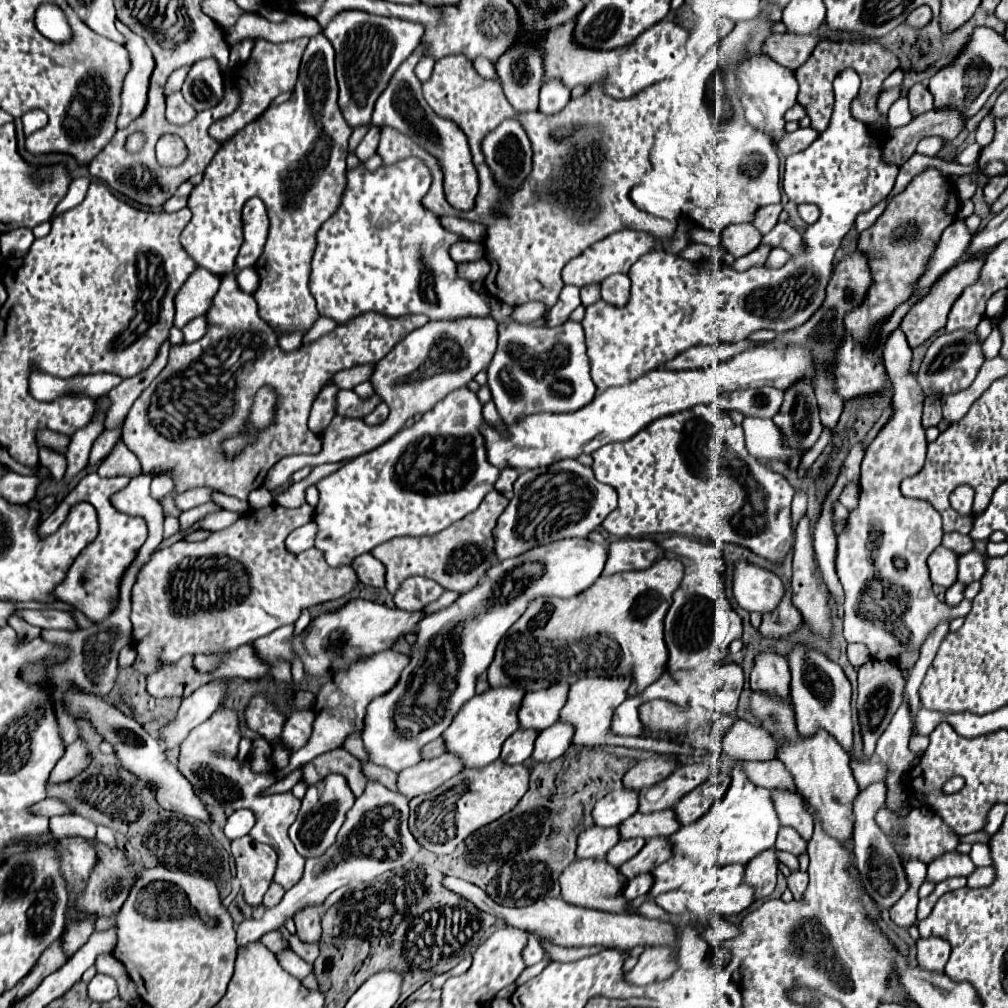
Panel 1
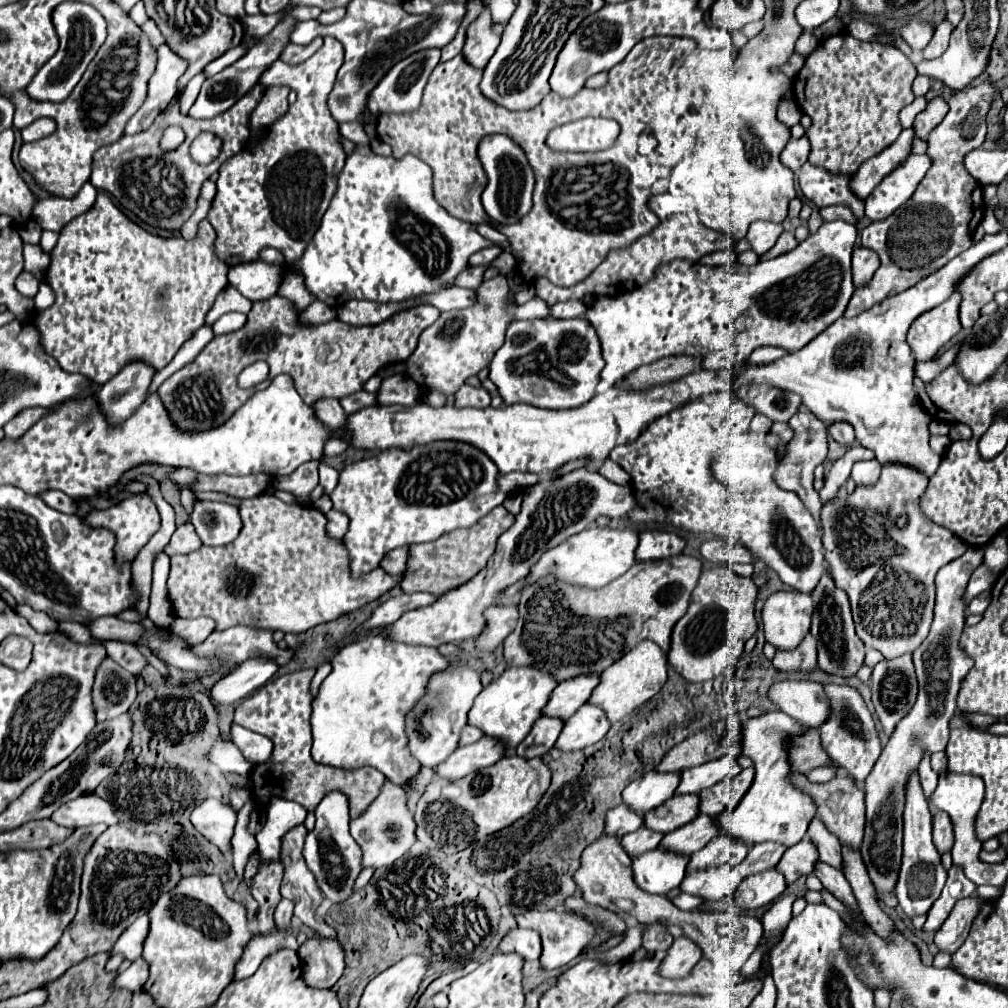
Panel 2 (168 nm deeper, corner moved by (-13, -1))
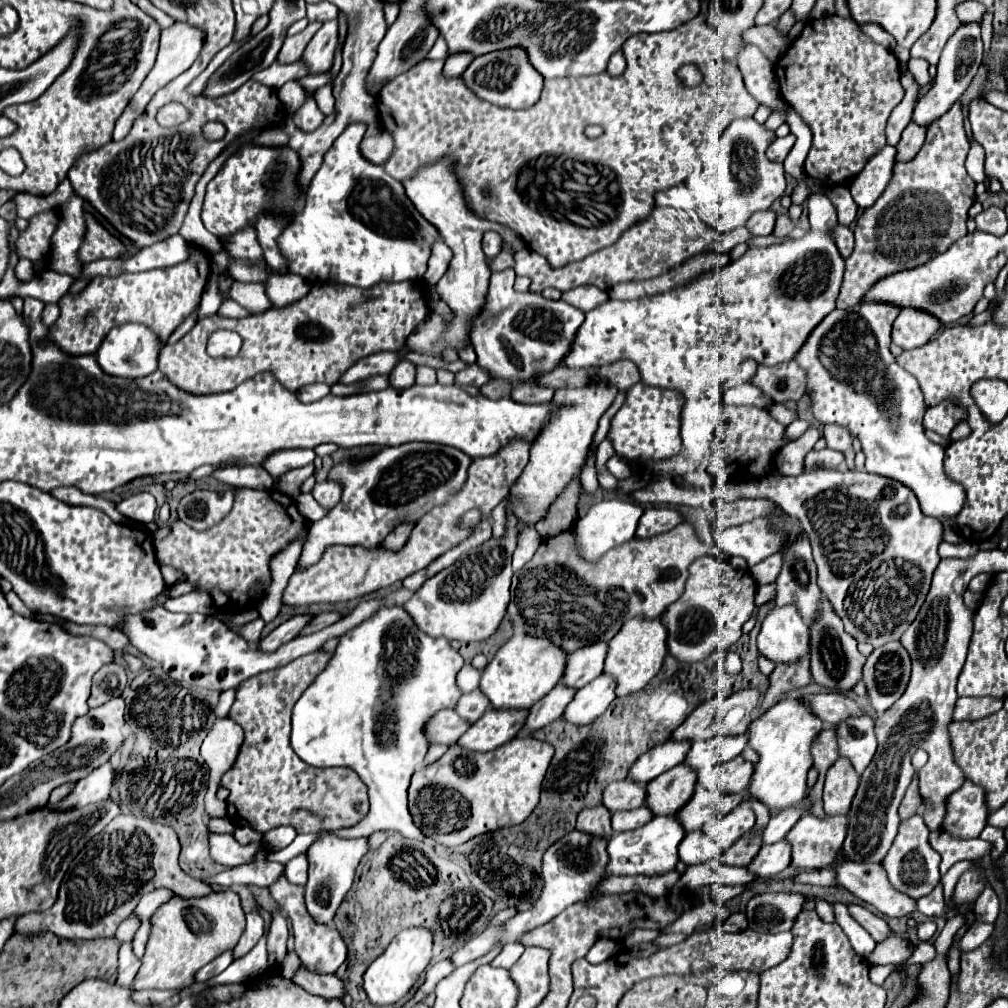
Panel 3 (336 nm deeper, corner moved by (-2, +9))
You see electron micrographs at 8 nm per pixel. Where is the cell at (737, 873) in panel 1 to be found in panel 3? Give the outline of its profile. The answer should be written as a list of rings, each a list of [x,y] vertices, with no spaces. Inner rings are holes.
[[[804,800],[800,806],[786,808],[784,812],[780,812],[780,816],[770,818],[766,830],[762,832],[762,846],[780,842],[780,840],[788,834],[788,830],[798,822],[798,818],[800,818],[806,810],[808,810],[808,808],[806,808],[806,800]]]

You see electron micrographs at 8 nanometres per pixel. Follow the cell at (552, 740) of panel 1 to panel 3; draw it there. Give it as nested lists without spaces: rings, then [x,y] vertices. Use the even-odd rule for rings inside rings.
[[[600,674],[596,680],[576,692],[572,702],[566,706],[562,720],[568,720],[576,726],[592,724],[606,712],[610,702],[616,698],[614,688],[614,680],[608,674]]]

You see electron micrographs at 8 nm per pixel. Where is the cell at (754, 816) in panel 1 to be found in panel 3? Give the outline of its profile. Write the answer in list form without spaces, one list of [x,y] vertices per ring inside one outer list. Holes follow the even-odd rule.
[[[782,700],[760,714],[756,720],[752,720],[746,736],[748,746],[758,754],[758,762],[754,766],[748,790],[744,790],[744,798],[754,798],[768,810],[776,812],[800,804],[800,800],[804,800],[808,792],[806,772],[812,766],[810,742],[820,730],[822,720],[810,714],[810,710],[800,700]]]

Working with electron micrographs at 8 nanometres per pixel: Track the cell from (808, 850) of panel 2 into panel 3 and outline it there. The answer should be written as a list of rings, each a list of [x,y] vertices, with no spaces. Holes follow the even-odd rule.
[[[812,814],[802,816],[788,832],[794,868],[822,868],[836,858],[846,836],[846,818],[828,816],[820,820]]]

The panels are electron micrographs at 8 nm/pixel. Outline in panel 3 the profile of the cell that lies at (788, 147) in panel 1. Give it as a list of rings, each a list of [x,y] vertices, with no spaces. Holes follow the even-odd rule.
[[[788,134],[788,136],[784,136],[784,138],[776,138],[776,140],[768,146],[766,156],[768,156],[770,160],[784,162],[784,158],[786,158],[786,156],[788,156],[788,152],[792,150],[794,142],[796,142],[796,136],[794,136],[794,134]]]

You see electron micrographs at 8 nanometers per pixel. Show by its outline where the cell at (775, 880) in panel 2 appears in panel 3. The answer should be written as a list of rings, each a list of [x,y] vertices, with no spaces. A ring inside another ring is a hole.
[[[780,840],[770,846],[762,846],[752,862],[746,866],[750,874],[756,878],[768,878],[780,874],[790,864],[790,846],[786,840]]]

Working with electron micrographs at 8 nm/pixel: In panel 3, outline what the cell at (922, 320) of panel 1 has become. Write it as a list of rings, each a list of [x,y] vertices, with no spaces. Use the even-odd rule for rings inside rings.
[[[904,308],[894,320],[892,342],[904,350],[912,350],[924,346],[938,328],[940,328],[940,320],[936,320],[936,316],[924,310]]]

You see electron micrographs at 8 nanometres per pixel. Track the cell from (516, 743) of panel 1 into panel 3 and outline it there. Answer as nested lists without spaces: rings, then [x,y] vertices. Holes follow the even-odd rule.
[[[556,684],[556,688],[552,688],[552,692],[548,692],[548,696],[544,696],[544,700],[540,700],[540,704],[534,704],[528,710],[526,722],[522,726],[522,730],[518,732],[518,736],[528,736],[548,724],[552,724],[554,720],[558,720],[564,712],[564,708],[568,706],[568,702],[572,700],[574,690],[566,688],[562,684]]]

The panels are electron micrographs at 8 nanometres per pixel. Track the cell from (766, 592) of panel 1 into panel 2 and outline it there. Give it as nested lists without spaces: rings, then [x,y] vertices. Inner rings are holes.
[[[795,590],[775,592],[767,598],[763,608],[763,626],[765,626],[765,640],[775,646],[775,650],[793,650],[801,644],[801,640],[811,630],[811,616],[813,616],[813,600],[809,594],[799,594]]]

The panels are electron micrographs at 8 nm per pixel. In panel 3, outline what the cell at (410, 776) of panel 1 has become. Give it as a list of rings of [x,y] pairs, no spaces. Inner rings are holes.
[[[488,710],[456,742],[472,752],[490,752],[510,742],[526,720],[526,710]]]

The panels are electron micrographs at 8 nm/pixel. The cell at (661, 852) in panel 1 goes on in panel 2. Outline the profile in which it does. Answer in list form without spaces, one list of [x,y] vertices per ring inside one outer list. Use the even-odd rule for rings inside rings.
[[[699,814],[693,822],[689,822],[683,828],[677,828],[669,834],[663,836],[663,842],[659,844],[659,848],[665,850],[677,850],[679,854],[687,854],[691,856],[693,852],[701,850],[711,838],[715,838],[719,834],[717,822],[713,816],[709,814]]]

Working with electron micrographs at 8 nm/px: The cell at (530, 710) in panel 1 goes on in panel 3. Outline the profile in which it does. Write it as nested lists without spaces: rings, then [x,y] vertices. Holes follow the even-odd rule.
[[[592,644],[584,646],[566,658],[566,668],[562,676],[562,684],[566,688],[580,690],[594,678],[602,674],[602,664],[606,658],[606,644]]]

